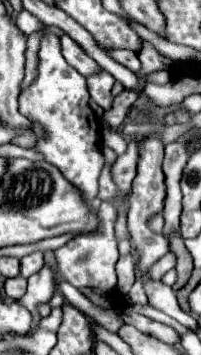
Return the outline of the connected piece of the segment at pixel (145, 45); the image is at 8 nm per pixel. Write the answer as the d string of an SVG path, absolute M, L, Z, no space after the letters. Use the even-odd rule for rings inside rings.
M142 42L142 50L138 54L140 62L142 62L142 70L138 72L140 78L148 76L150 72L156 72L156 70L170 70L172 66L176 66L178 62L162 56L150 42Z

